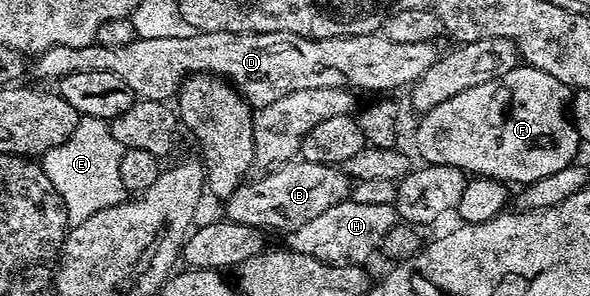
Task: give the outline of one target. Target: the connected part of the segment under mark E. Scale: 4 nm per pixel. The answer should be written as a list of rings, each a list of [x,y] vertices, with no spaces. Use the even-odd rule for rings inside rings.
[[[86,116],[62,146],[44,153],[44,173],[54,182],[54,190],[62,194],[69,225],[81,224],[92,214],[98,214],[98,210],[124,203],[126,193],[118,170],[124,149],[118,138],[114,138],[109,121]]]

